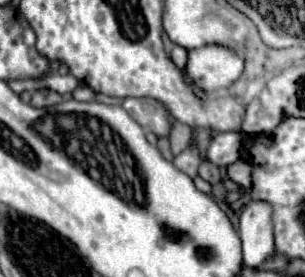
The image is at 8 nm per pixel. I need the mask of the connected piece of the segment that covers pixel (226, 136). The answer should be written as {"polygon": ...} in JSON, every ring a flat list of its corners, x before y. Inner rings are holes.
{"polygon":[[236,132,216,134,208,146,208,160,214,166,230,166,244,154,244,138]]}

